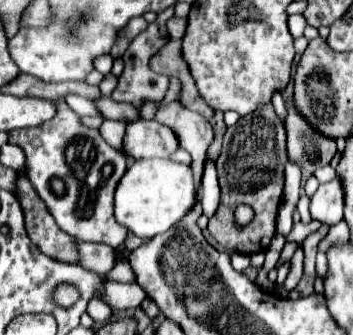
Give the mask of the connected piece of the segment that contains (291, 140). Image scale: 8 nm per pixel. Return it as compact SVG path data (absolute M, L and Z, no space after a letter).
M287 103L287 151L289 159L293 159L305 173L313 173L319 167L331 163L337 153L337 145L333 139L317 133L297 111L293 103Z

